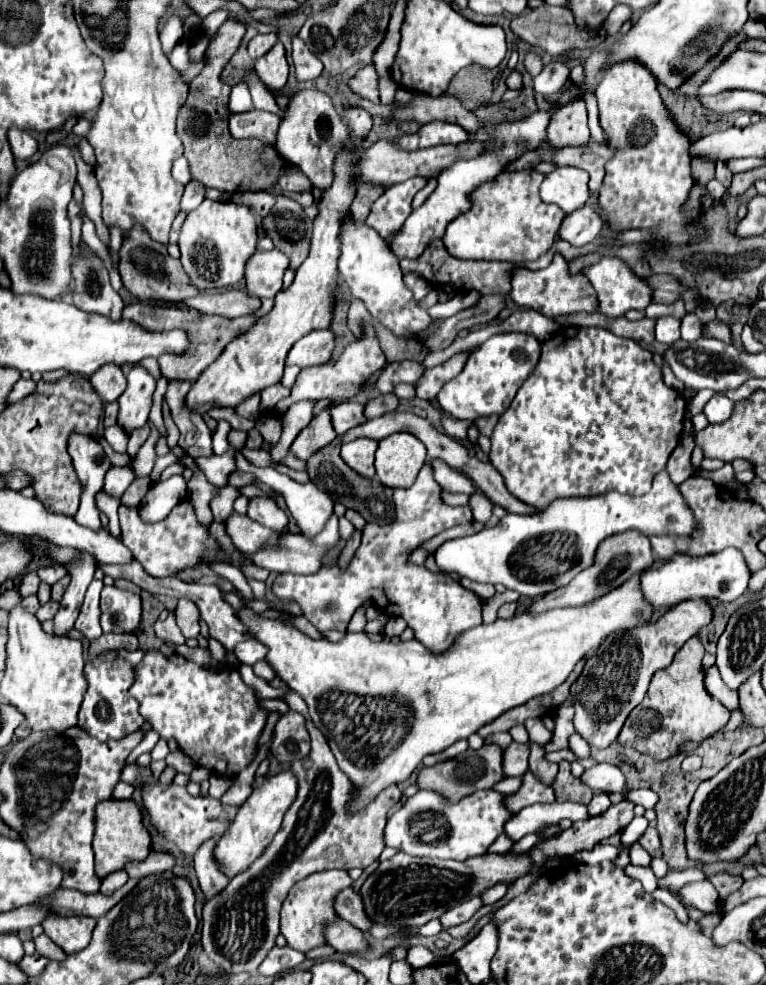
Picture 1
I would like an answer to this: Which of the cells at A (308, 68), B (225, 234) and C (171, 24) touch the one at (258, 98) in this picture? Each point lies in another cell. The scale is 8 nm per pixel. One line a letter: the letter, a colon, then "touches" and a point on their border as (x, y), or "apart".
A: apart
B: apart
C: apart

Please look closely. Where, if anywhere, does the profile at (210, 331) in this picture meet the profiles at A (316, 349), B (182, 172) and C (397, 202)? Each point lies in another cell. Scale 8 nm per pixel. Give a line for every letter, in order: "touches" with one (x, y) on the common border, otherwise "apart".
A: apart
B: apart
C: apart

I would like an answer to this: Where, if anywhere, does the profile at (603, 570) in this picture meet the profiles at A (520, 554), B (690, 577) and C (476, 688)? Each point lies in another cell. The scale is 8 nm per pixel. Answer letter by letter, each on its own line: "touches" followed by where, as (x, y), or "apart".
A: touches (593, 558)
B: touches (647, 567)
C: touches (583, 603)

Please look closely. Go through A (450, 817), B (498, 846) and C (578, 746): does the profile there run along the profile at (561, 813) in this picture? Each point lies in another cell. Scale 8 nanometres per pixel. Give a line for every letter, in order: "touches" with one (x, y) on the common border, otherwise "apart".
A: touches (506, 822)
B: touches (509, 837)
C: apart

